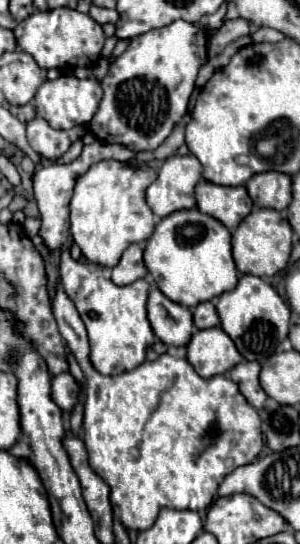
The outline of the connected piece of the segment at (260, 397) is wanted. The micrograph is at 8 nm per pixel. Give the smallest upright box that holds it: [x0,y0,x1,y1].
[229,361,267,409]

